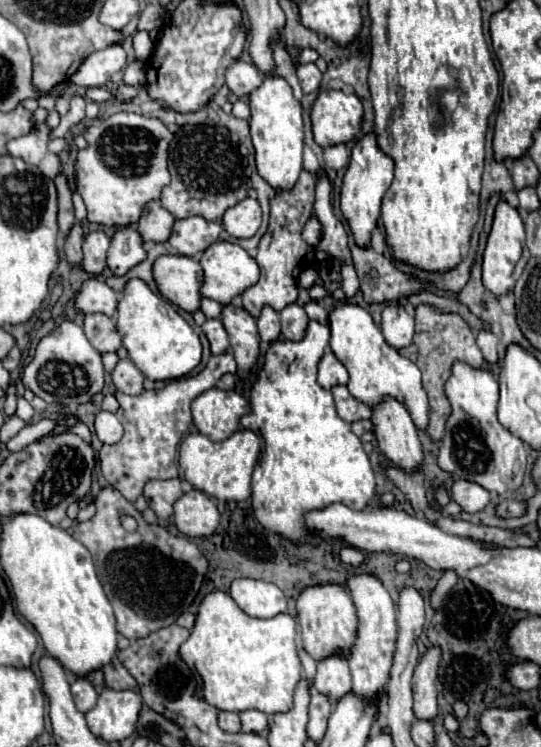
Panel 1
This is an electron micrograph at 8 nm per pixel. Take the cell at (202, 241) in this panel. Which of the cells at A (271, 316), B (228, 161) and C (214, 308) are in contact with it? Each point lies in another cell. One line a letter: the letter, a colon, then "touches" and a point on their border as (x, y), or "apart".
A: apart
B: touches (199, 216)
C: apart

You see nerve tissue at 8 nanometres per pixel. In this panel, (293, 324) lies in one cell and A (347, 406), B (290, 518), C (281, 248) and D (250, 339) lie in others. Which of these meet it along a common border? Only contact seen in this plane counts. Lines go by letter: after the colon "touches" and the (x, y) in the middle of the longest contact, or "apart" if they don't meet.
A: apart
B: touches (298, 340)
C: touches (287, 305)
D: apart

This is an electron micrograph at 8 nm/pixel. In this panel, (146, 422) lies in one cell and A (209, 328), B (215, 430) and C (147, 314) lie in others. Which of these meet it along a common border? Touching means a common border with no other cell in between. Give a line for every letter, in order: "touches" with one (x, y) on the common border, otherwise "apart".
A: touches (220, 353)
B: touches (195, 398)
C: touches (178, 378)

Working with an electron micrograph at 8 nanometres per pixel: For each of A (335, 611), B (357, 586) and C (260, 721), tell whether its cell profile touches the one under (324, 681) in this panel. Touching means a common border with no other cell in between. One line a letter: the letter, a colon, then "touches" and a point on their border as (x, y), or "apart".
A: touches (332, 654)
B: touches (350, 672)
C: apart

